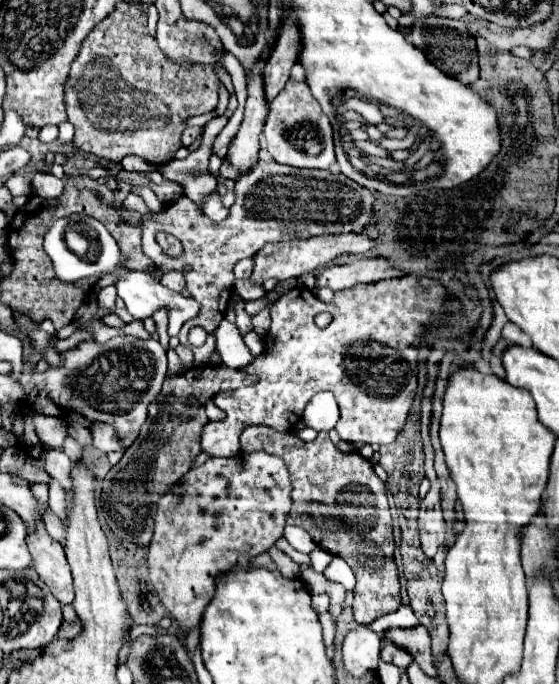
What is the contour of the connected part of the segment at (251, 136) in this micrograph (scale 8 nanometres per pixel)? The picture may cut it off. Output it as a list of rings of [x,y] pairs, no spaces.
[[[260,67],[248,75],[248,101],[244,111],[244,121],[236,133],[236,139],[232,141],[228,149],[228,159],[234,163],[234,167],[240,169],[240,173],[248,171],[256,161],[260,153],[260,133],[266,123],[268,105],[264,99],[264,85],[260,79]]]

